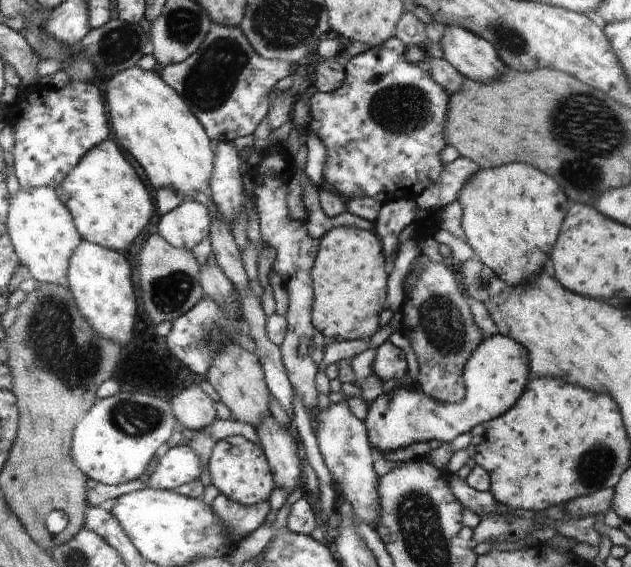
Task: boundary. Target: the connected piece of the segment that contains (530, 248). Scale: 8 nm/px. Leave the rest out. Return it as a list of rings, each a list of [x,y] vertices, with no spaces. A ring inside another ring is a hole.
[[[526,163],[482,168],[460,189],[457,201],[462,206],[462,228],[468,246],[508,286],[530,283],[536,274],[549,268],[549,256],[569,211],[570,200],[553,178]]]

